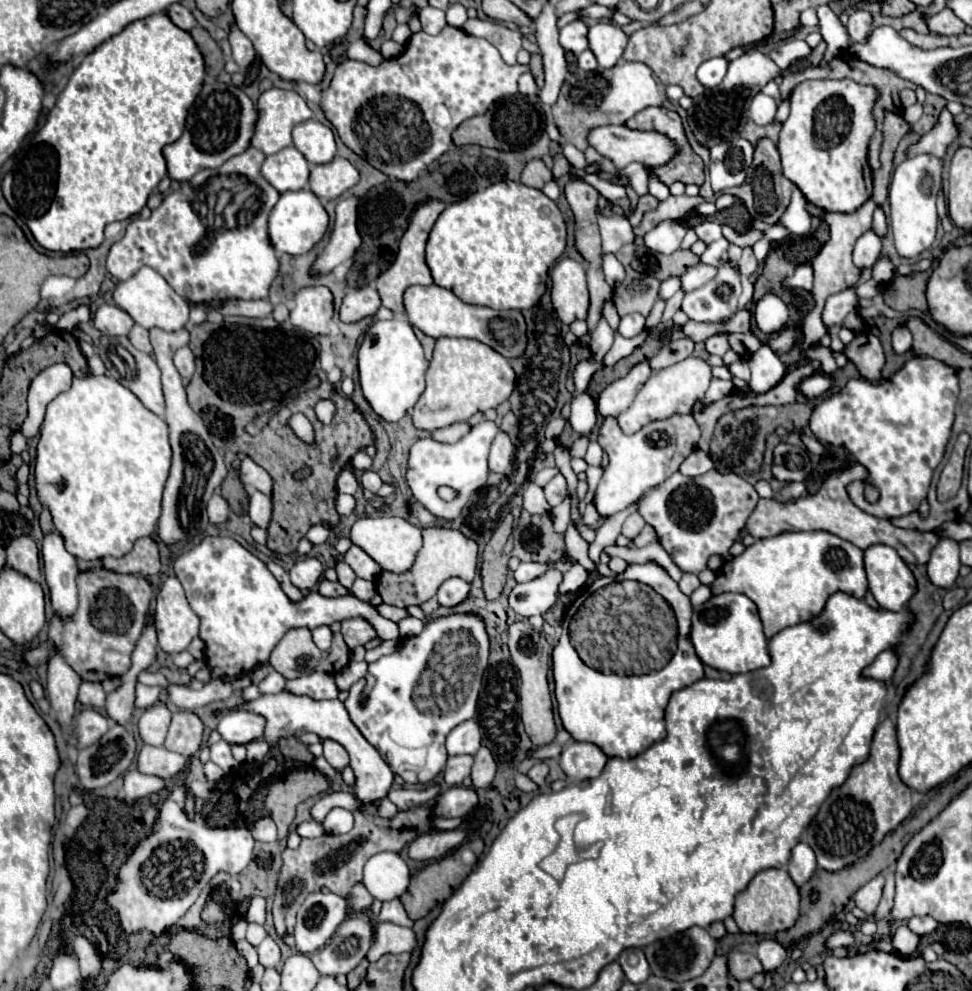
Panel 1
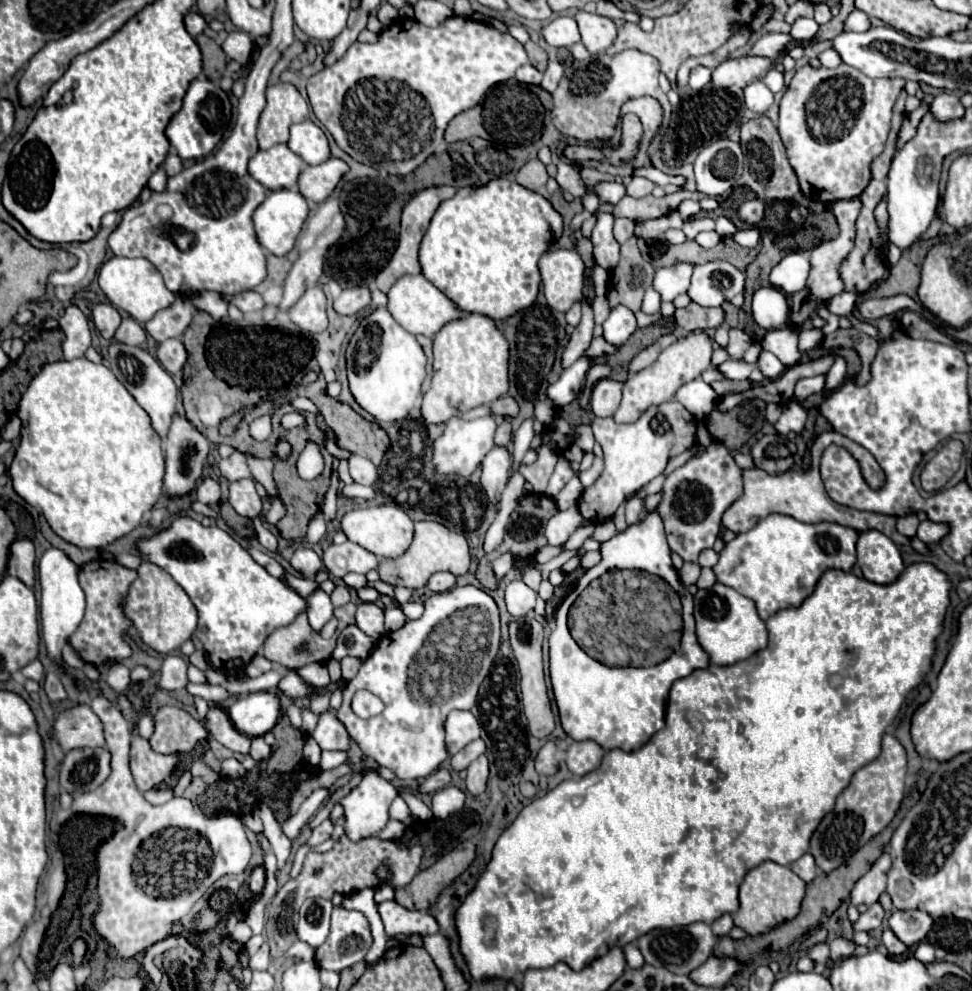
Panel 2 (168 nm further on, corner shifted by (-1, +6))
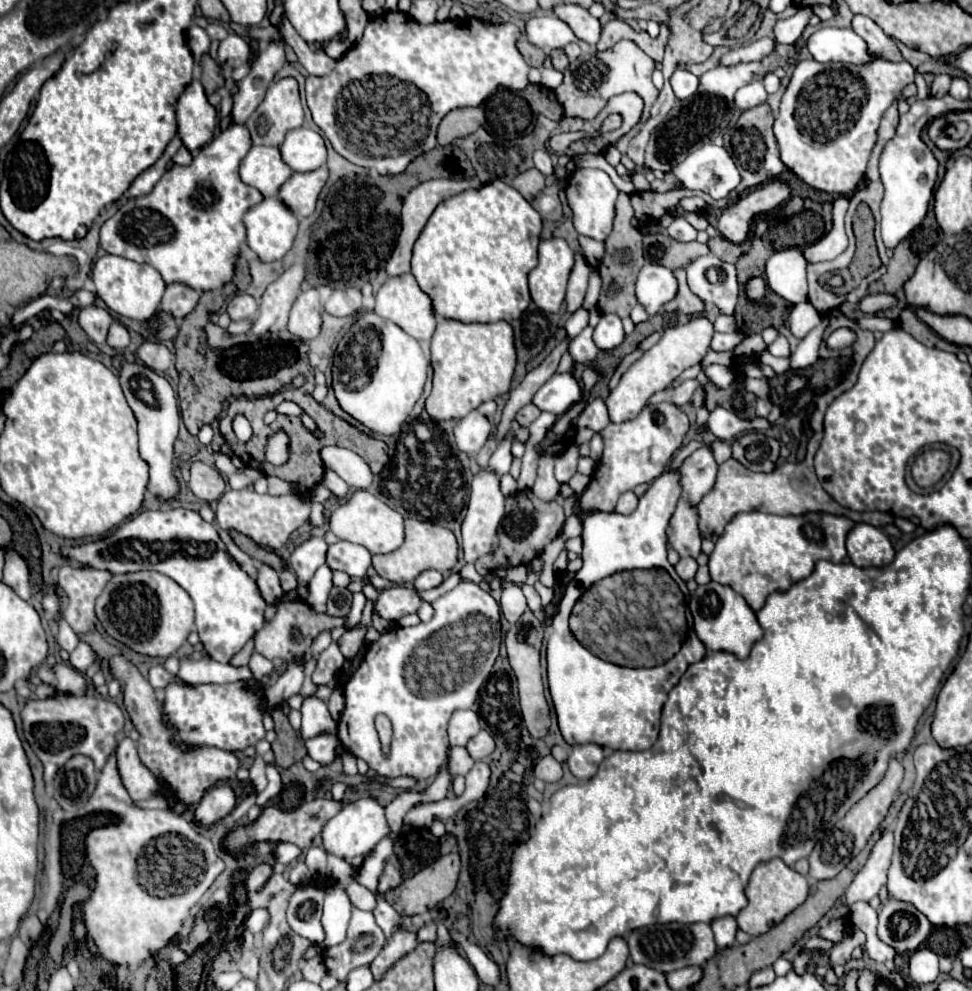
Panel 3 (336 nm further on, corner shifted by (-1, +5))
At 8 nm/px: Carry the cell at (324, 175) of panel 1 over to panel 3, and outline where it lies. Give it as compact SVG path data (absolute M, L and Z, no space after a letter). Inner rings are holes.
M327 166L311 172L295 172L291 180L283 184L279 196L297 216L311 216L315 212L319 192L323 190L327 180L329 180Z

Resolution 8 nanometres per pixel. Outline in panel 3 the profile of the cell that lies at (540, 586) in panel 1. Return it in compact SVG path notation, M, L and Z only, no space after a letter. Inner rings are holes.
M507 584L503 588L503 596L499 600L499 606L501 606L501 614L509 622L517 622L521 618L521 614L527 610L527 598L525 598L521 586Z

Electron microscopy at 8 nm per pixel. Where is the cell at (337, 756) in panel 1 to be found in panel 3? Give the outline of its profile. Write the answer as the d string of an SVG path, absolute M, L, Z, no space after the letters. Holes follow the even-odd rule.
M305 698L303 706L301 706L301 714L303 714L303 724L301 724L301 736L303 740L315 738L319 734L333 734L337 736L337 722L331 718L327 704L319 698Z

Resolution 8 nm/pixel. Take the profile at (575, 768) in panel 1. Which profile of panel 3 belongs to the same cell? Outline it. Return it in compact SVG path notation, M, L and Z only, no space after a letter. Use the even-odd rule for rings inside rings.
M577 744L571 748L571 754L567 758L567 766L571 774L579 780L589 780L595 772L601 760L605 758L603 748L597 744Z

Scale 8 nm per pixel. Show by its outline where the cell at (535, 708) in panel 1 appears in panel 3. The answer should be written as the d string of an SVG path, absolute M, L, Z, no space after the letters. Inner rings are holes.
M527 610L507 632L505 636L505 646L507 646L507 656L511 662L511 668L515 670L517 682L519 682L519 700L521 700L521 714L527 724L527 730L531 732L533 738L545 738L551 718L549 718L549 704L545 700L543 692L543 682L541 682L541 662L539 662L539 650L541 650L541 640L543 640L543 626L541 622L533 616L531 610Z

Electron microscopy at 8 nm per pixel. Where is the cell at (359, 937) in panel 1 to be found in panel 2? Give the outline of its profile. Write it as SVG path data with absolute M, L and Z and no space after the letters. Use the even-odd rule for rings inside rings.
M333 909L331 933L315 951L315 961L321 969L339 973L363 961L371 943L371 927L361 911Z

